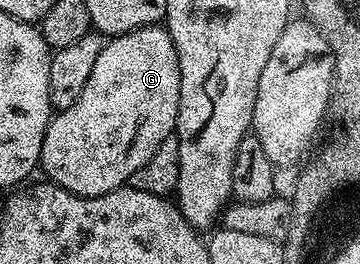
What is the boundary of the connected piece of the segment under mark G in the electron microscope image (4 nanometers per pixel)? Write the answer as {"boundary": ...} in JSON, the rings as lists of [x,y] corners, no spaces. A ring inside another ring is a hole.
{"boundary":[[[167,26],[140,27],[136,31],[131,31],[125,35],[109,38],[105,42],[102,53],[98,53],[98,61],[94,61],[94,70],[90,73],[90,81],[86,81],[86,89],[82,89],[82,97],[78,97],[78,101],[74,101],[74,105],[70,105],[70,109],[56,111],[52,120],[48,122],[46,137],[42,141],[42,153],[39,162],[42,171],[44,167],[43,178],[56,183],[70,193],[85,195],[86,197],[105,195],[111,191],[116,191],[119,187],[125,186],[128,178],[134,173],[134,169],[142,169],[142,165],[146,165],[146,161],[150,161],[154,149],[158,149],[158,145],[162,145],[162,141],[166,141],[166,137],[175,132],[179,108],[180,70],[178,69],[178,53],[174,49],[174,41],[170,37]]]}

